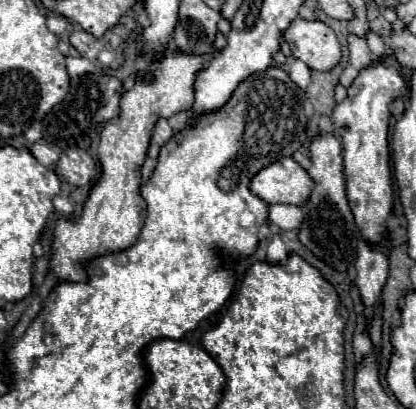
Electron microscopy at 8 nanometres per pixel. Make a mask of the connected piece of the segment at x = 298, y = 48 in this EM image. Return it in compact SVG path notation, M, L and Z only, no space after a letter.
M295 18L283 36L293 50L293 56L313 70L327 72L341 60L341 46L335 32L319 20Z

